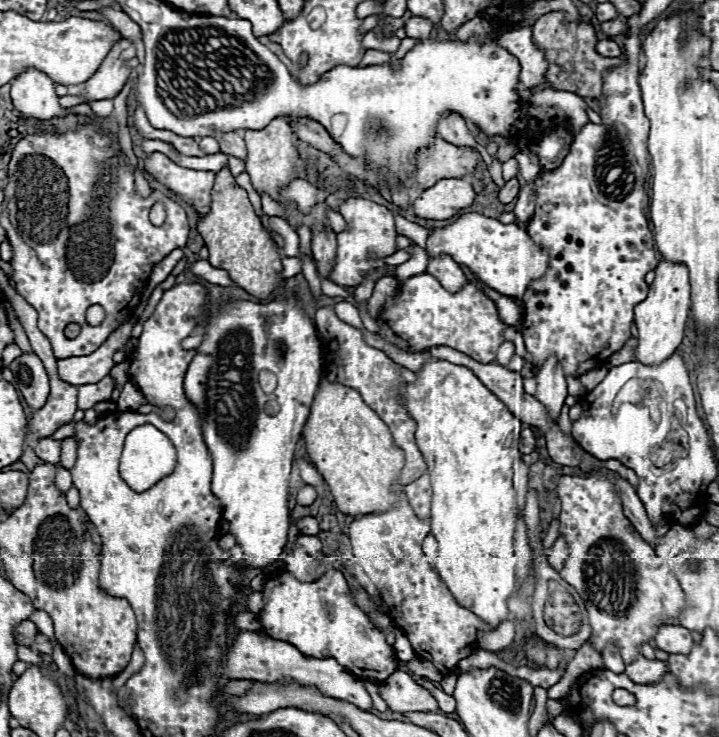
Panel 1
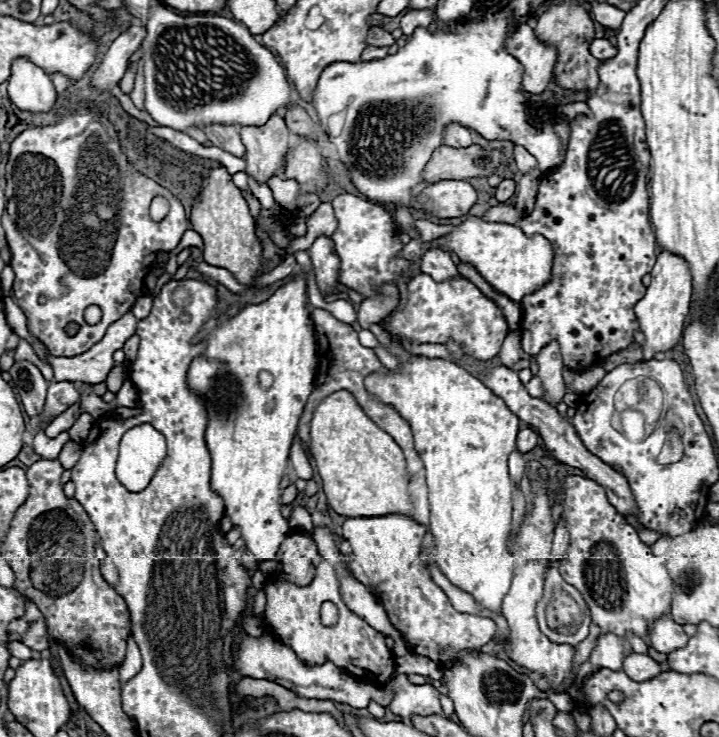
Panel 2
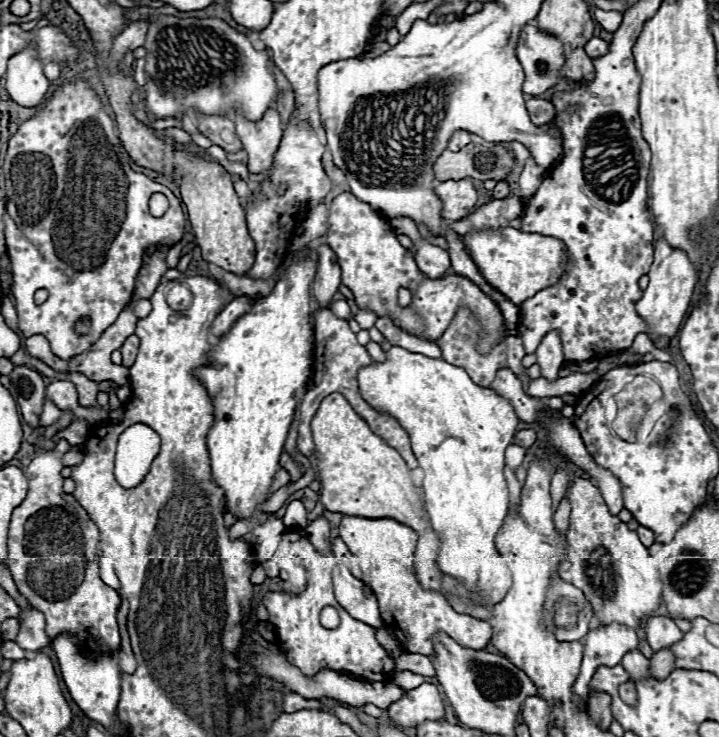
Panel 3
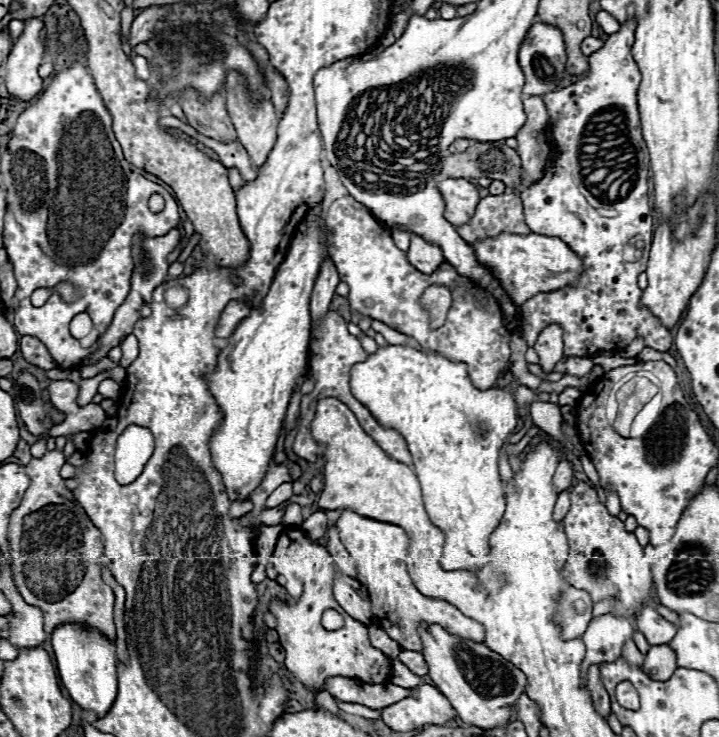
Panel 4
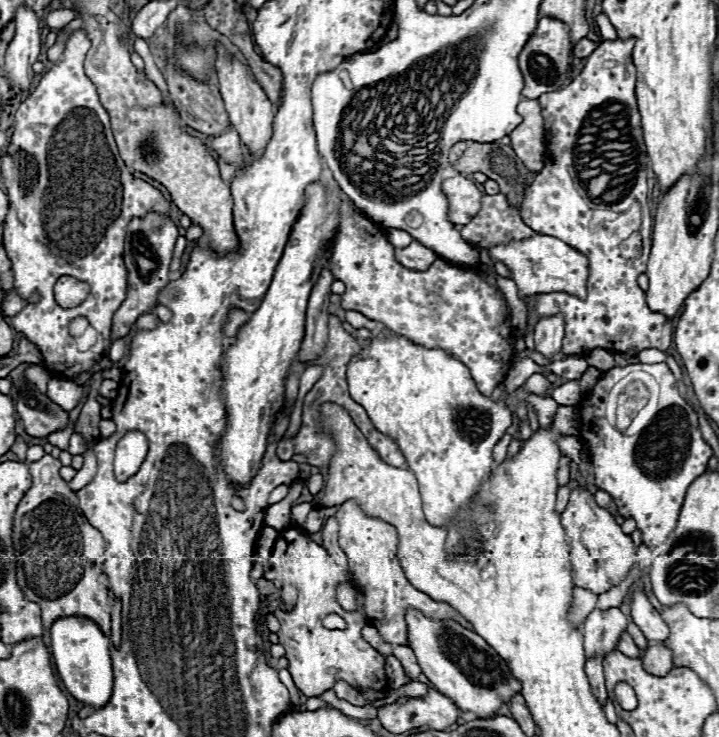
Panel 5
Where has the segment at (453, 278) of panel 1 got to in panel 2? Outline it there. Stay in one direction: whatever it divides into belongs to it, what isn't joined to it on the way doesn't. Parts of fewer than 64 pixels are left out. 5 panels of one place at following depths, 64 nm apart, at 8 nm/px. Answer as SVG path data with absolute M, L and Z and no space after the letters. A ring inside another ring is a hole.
M430 248L420 258L420 270L428 276L432 276L436 282L444 282L448 278L458 276L456 264L450 256L450 252L444 252L440 248Z

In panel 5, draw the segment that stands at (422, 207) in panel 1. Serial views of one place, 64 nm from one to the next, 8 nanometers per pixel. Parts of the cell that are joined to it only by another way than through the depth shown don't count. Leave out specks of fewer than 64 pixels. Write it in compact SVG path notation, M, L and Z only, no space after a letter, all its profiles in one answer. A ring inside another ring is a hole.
M458 174L454 178L444 180L442 188L450 204L448 210L450 222L464 226L466 222L470 222L470 218L474 218L474 214L478 214L478 206L482 206L484 194L476 188L476 184L470 178Z

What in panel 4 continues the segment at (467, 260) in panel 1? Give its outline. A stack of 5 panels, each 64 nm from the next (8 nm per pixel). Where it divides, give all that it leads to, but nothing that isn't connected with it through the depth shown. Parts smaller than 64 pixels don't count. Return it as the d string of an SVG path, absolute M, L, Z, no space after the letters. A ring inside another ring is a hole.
M500 234L496 240L486 238L472 246L476 250L478 260L486 268L498 272L502 286L518 306L534 294L560 290L562 286L578 286L578 278L582 274L582 258L578 258L578 254L574 254L560 238L542 234Z

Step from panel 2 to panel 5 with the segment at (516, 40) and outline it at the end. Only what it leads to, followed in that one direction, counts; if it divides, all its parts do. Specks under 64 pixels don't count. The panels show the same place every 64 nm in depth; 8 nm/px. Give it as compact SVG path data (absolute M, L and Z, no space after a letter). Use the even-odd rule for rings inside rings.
M550 16L540 18L536 32L532 34L532 38L526 42L524 50L520 52L520 70L522 70L522 76L524 76L522 96L536 100L546 92L560 90L564 80L566 80L568 66L570 66L570 62L568 62L570 60L570 50L572 50L572 44L570 44L568 26L560 20L556 20L556 18L550 18ZM538 70L542 70L546 78L540 78Z

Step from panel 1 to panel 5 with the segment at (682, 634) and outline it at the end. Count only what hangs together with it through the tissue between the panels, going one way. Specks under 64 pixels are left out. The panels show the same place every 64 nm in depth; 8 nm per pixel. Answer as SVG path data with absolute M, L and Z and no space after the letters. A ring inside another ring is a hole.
M634 586L628 598L628 606L630 606L630 616L632 620L640 626L640 630L644 632L644 636L650 642L664 642L668 638L668 626L664 624L664 620L660 618L660 614L656 612L656 608L650 604L650 600L646 598L646 594Z

